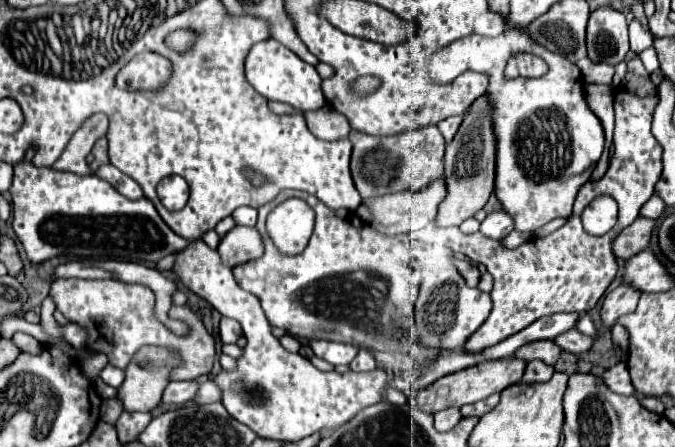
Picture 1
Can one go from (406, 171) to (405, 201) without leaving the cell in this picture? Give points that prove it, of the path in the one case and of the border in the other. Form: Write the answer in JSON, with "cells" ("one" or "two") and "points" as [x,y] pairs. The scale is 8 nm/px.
{"cells":"two","points":[[369,199],[401,191],[417,192],[430,185],[431,181],[434,181],[437,177],[442,177],[443,175]]}

